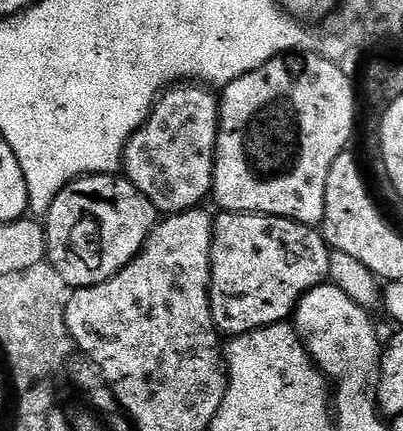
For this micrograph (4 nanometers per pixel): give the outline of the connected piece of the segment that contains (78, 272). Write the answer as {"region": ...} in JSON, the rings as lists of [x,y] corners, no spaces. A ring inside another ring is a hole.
{"region":[[[85,174],[82,178],[75,178],[69,186],[62,188],[62,192],[58,192],[58,196],[54,196],[54,204],[50,204],[43,219],[48,245],[46,261],[57,269],[68,287],[102,284],[135,260],[157,221],[158,212],[154,204],[150,204],[150,200],[146,200],[146,196],[142,196],[142,192],[138,192],[127,178],[116,174]]]}

